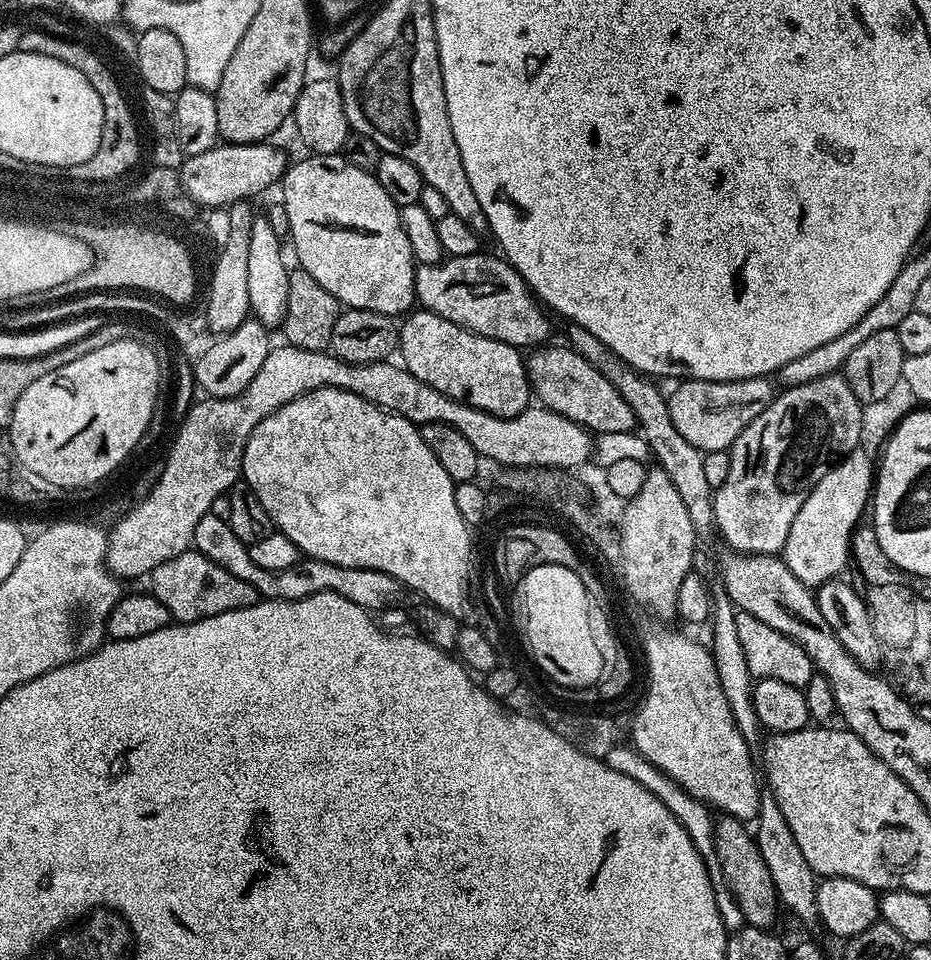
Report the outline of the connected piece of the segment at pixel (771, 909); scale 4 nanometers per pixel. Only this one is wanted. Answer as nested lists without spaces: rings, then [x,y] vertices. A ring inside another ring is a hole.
[[[721,815],[715,821],[715,859],[720,859],[720,872],[724,875],[726,888],[731,892],[744,916],[744,924],[754,928],[771,929],[772,923],[776,920],[776,908],[778,909],[778,899],[774,882],[771,881],[770,870],[767,869],[766,862],[763,861],[762,854],[756,845],[755,835],[746,829],[745,821],[735,820],[733,816]]]

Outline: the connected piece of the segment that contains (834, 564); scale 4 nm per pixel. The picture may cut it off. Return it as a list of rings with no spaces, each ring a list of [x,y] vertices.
[[[857,450],[848,453],[817,482],[814,490],[802,502],[802,510],[794,517],[794,526],[790,526],[790,534],[784,543],[782,559],[784,565],[798,578],[798,582],[805,584],[807,588],[817,589],[828,580],[835,580],[841,575],[844,567],[850,564],[850,545],[852,543],[852,531],[861,523],[860,515],[865,515],[870,504],[870,493],[874,488],[874,460],[871,455]]]

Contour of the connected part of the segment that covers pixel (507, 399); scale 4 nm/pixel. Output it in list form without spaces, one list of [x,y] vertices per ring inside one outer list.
[[[412,310],[403,320],[398,328],[398,356],[414,378],[422,378],[426,386],[434,386],[458,402],[502,418],[522,414],[530,407],[528,371],[521,349],[467,332],[433,312]]]

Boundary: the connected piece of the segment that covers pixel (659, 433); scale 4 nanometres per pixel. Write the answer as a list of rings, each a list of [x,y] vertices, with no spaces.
[[[569,323],[568,336],[572,351],[577,352],[582,358],[586,358],[592,366],[598,370],[603,377],[611,382],[618,390],[618,394],[622,395],[626,404],[635,412],[637,427],[640,429],[641,435],[647,440],[651,455],[657,462],[657,465],[666,470],[666,474],[670,474],[670,480],[678,489],[678,494],[682,497],[682,502],[689,511],[690,520],[692,521],[696,537],[699,541],[704,542],[715,531],[715,520],[713,518],[714,490],[708,484],[705,477],[703,453],[700,449],[691,446],[686,438],[675,429],[670,419],[667,397],[665,393],[660,392],[657,384],[653,379],[645,376],[641,372],[637,372],[624,360],[618,358],[614,354],[614,350],[610,350],[602,342],[598,342],[598,338],[594,338],[594,334],[590,334],[590,330],[579,328],[578,325]]]

